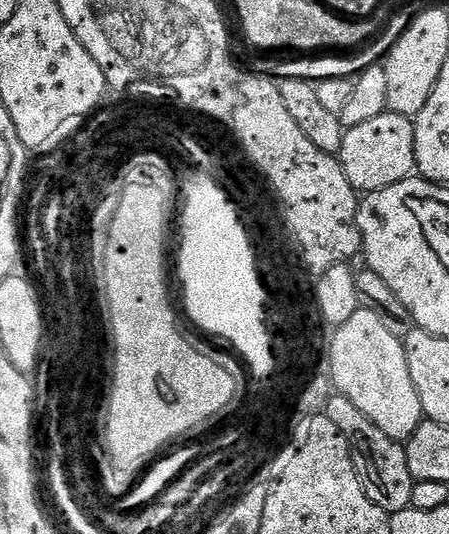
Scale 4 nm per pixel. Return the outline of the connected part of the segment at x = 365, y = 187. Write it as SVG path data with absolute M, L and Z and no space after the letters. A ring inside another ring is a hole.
M386 111L368 123L359 123L359 127L346 129L339 160L351 187L361 195L406 181L414 176L417 168L413 121Z

